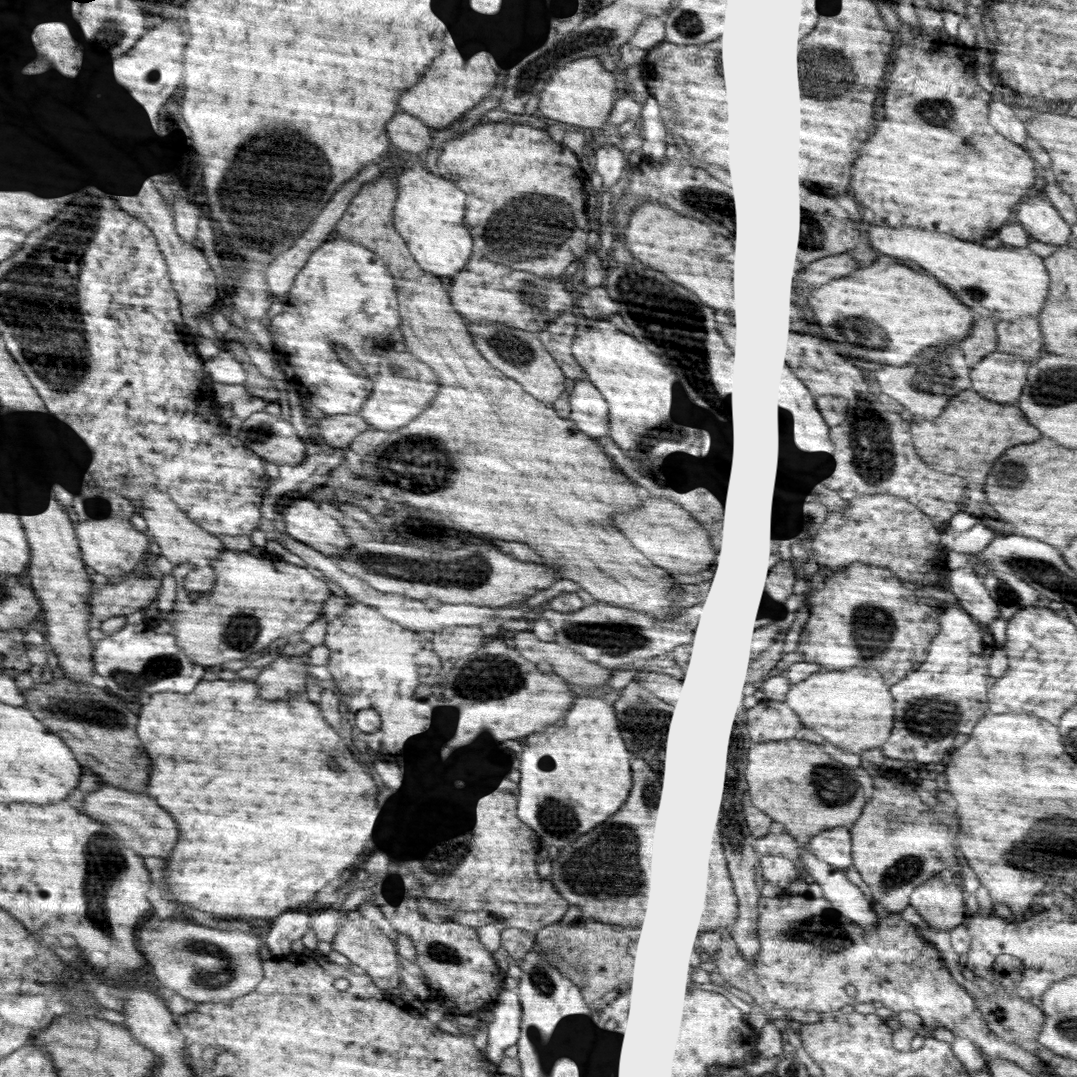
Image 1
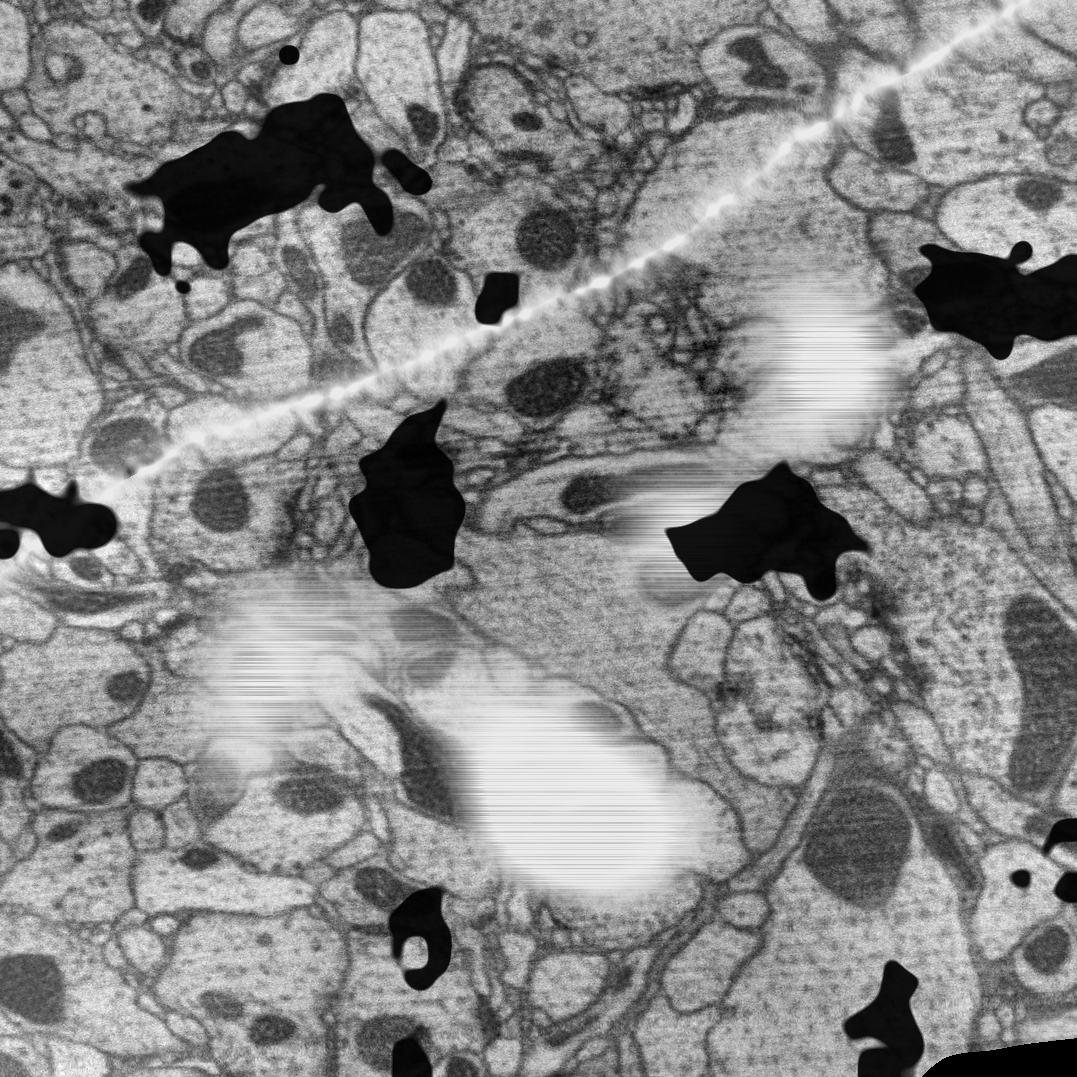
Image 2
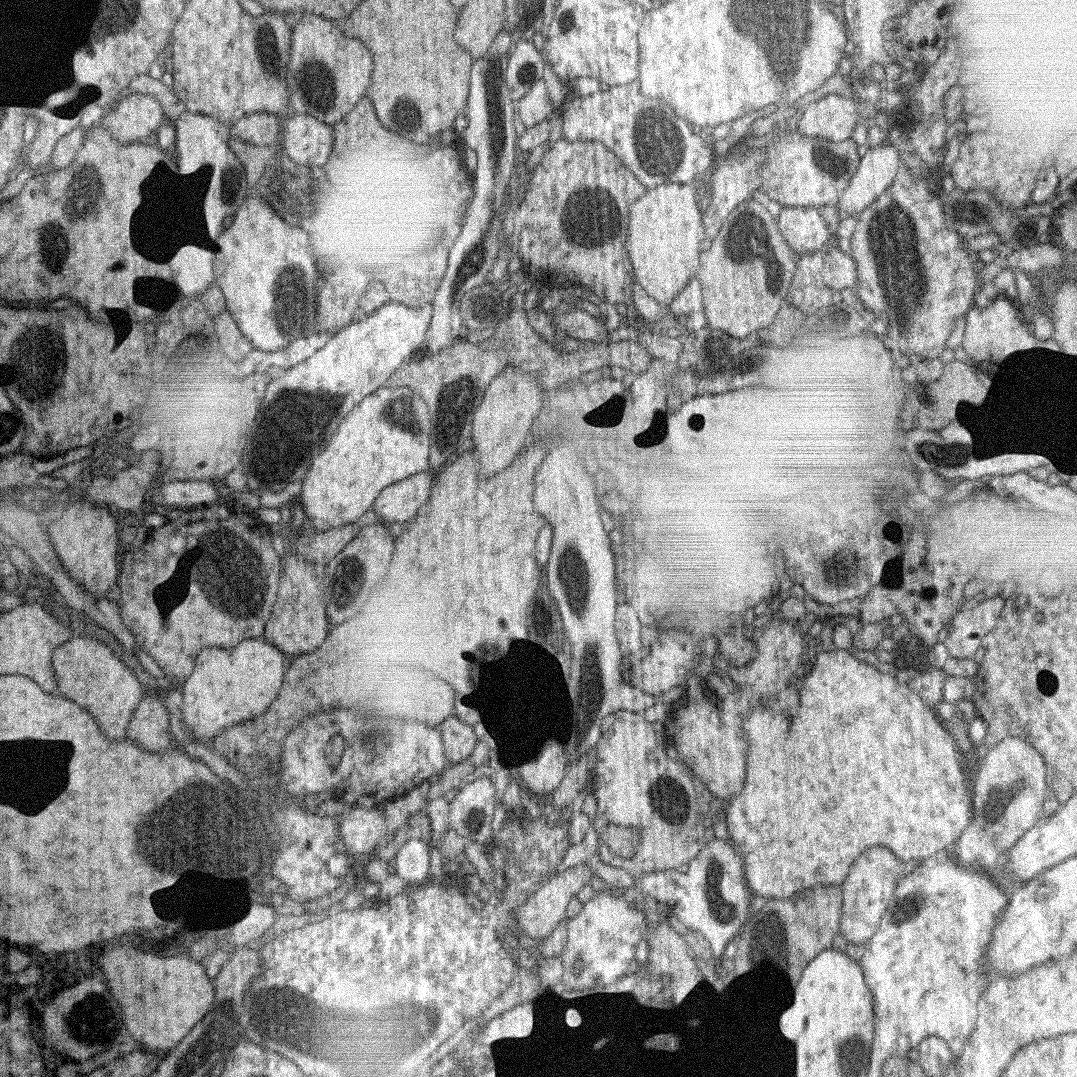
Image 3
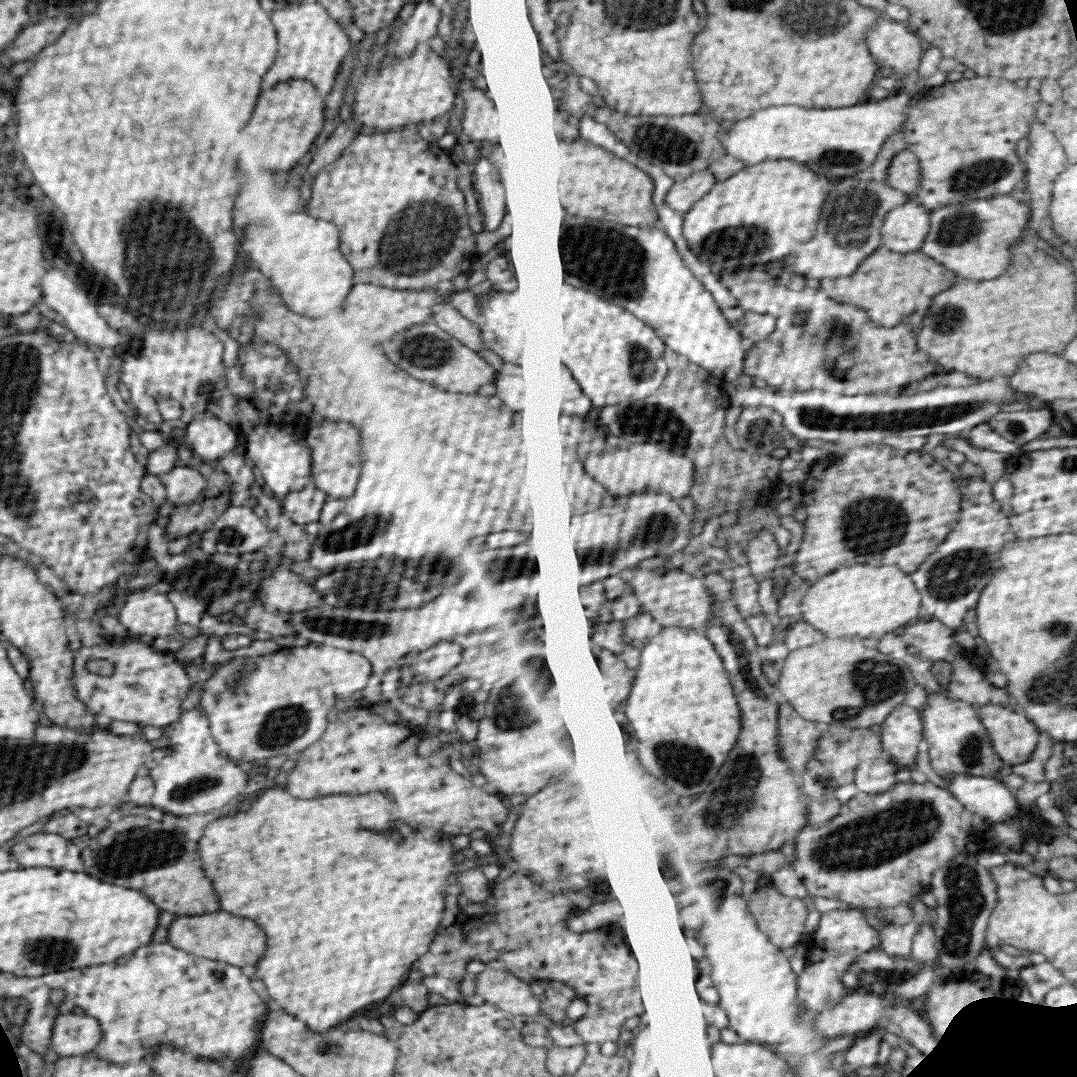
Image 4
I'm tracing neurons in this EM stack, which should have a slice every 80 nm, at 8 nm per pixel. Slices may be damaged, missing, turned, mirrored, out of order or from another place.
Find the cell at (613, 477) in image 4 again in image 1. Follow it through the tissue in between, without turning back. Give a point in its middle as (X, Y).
(668, 536)

